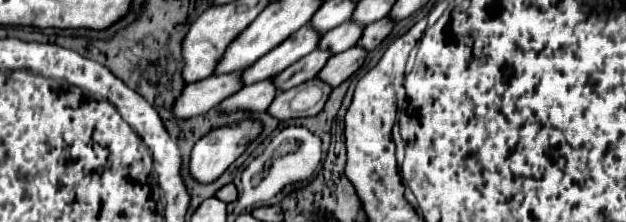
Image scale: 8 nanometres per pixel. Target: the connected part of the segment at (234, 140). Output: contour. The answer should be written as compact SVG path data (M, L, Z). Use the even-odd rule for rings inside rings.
M241 121L237 125L213 129L211 133L207 133L203 139L199 139L195 143L191 157L189 157L189 175L199 183L215 181L245 151L249 141L245 141L245 145L243 145L243 139L255 139L259 135L259 131L261 131L261 123L257 123L257 121Z

